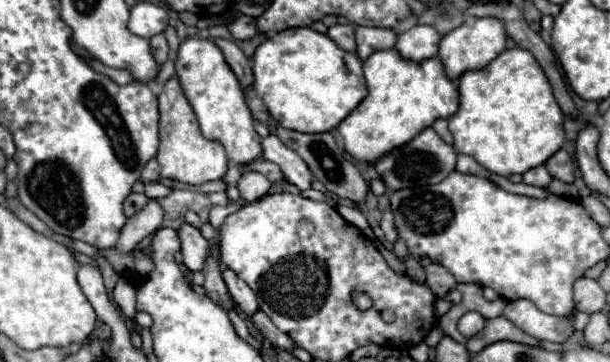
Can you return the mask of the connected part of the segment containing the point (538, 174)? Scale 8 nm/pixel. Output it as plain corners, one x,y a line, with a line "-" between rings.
544,165
534,167
534,169
524,173
524,183
528,183
528,185
546,187
546,185
550,185
550,181
552,181
552,177
550,177
550,173
548,173
548,169

